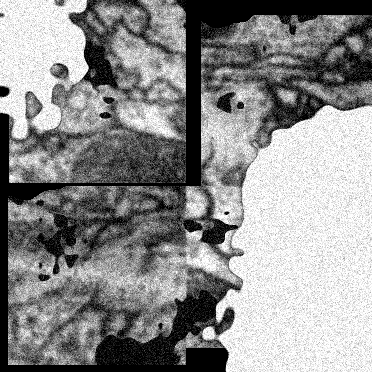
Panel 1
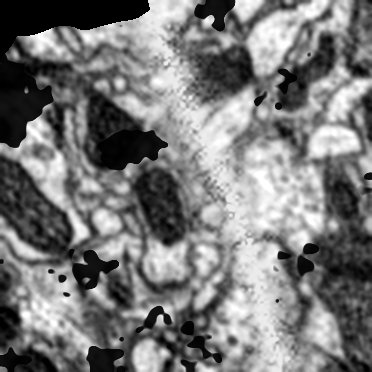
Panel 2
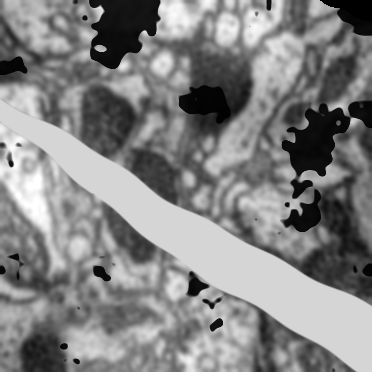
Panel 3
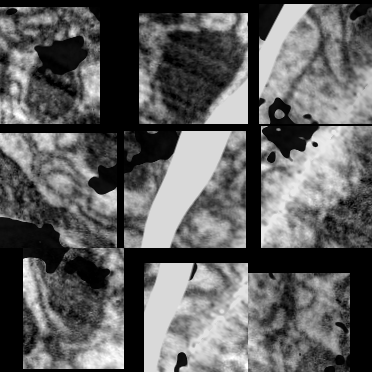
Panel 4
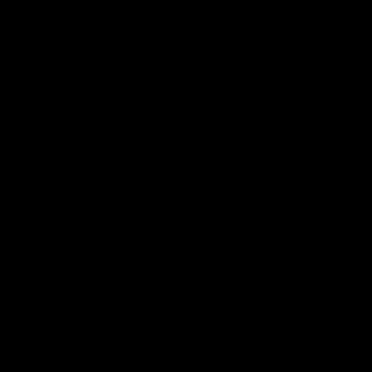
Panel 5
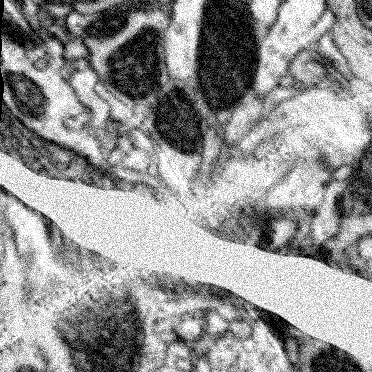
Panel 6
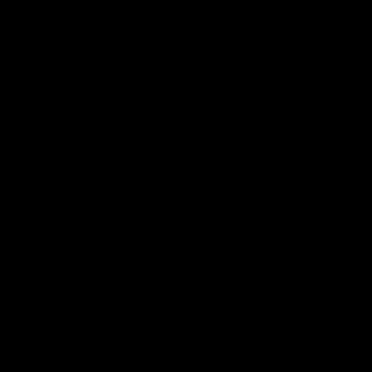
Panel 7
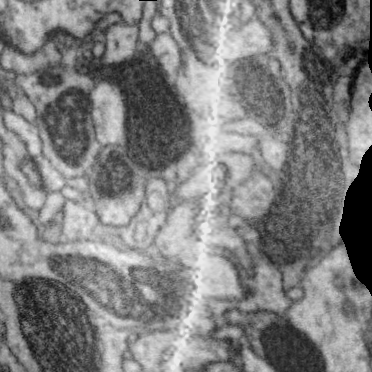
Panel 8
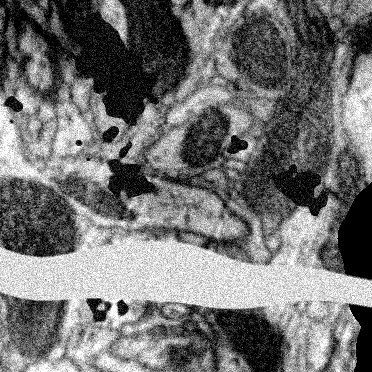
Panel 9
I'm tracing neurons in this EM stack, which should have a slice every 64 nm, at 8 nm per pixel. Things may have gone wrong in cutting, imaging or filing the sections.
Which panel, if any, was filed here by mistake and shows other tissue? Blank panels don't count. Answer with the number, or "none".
1

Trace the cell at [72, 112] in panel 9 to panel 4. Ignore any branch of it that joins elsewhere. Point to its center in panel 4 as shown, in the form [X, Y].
[61, 183]

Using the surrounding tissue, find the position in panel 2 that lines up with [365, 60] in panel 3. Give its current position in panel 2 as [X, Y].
[360, 25]

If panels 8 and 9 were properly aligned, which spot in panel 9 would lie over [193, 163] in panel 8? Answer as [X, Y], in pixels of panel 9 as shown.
[188, 92]

